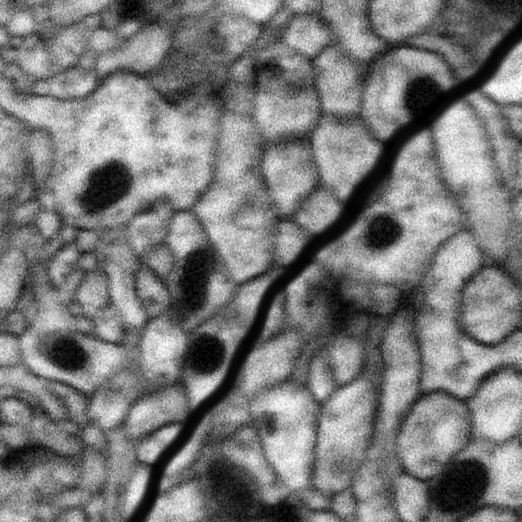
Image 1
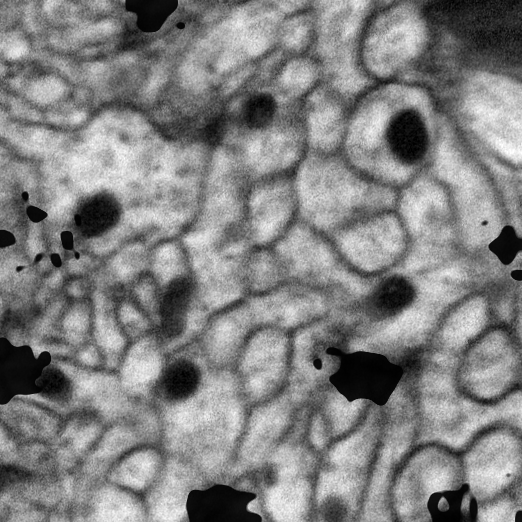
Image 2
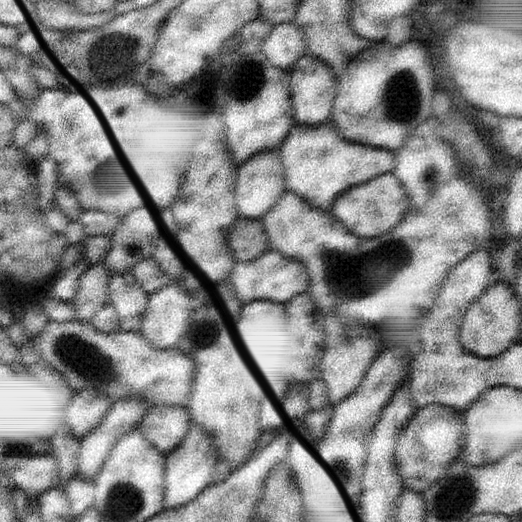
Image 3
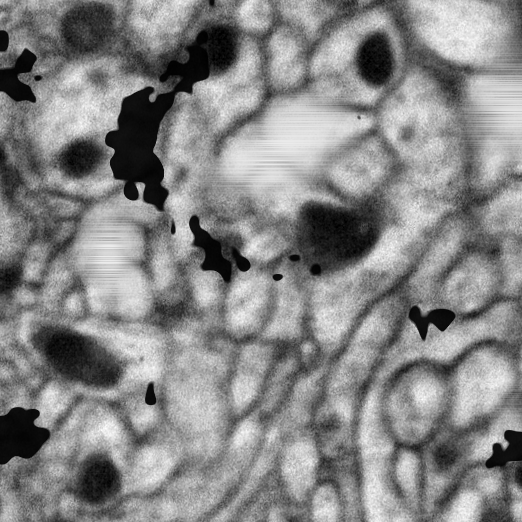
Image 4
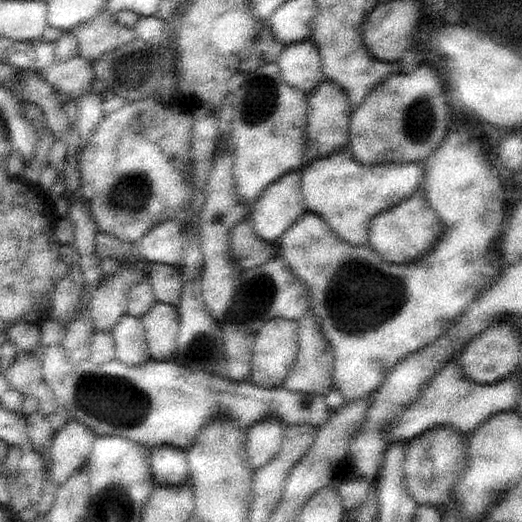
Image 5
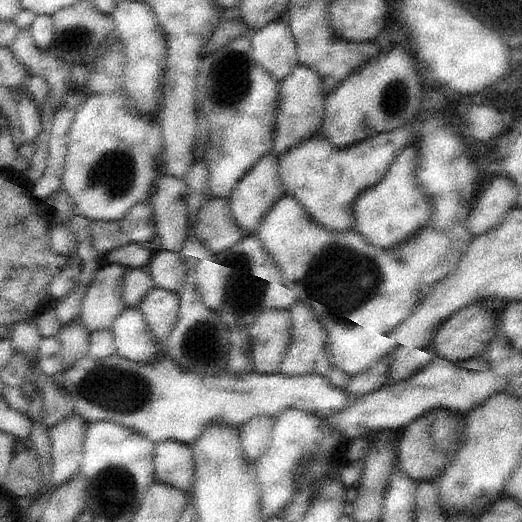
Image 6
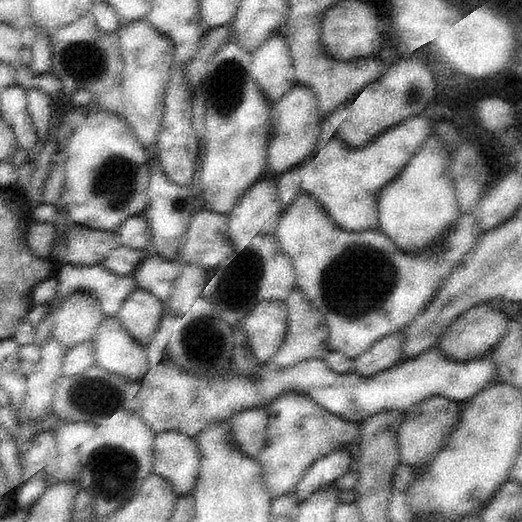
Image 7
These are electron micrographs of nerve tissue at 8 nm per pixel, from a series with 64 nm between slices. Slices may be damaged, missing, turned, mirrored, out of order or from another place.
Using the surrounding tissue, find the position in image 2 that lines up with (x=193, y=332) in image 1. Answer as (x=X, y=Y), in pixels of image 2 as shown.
(x=169, y=357)

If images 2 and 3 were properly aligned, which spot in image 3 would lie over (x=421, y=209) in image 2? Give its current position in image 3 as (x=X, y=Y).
(x=417, y=168)

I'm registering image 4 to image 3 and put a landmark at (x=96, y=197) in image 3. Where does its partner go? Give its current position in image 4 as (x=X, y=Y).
(x=60, y=180)

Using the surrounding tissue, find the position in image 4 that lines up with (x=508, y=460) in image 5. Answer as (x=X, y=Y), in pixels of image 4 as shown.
(x=484, y=395)

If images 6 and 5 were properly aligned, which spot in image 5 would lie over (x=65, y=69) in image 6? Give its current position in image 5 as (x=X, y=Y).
(x=90, y=85)

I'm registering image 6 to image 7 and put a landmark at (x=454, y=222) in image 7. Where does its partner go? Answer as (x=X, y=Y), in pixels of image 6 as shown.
(x=435, y=229)

